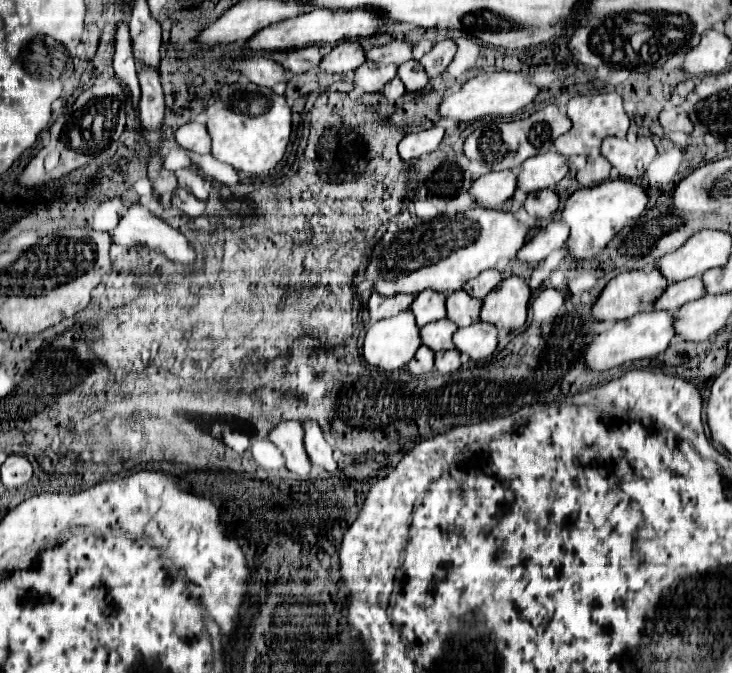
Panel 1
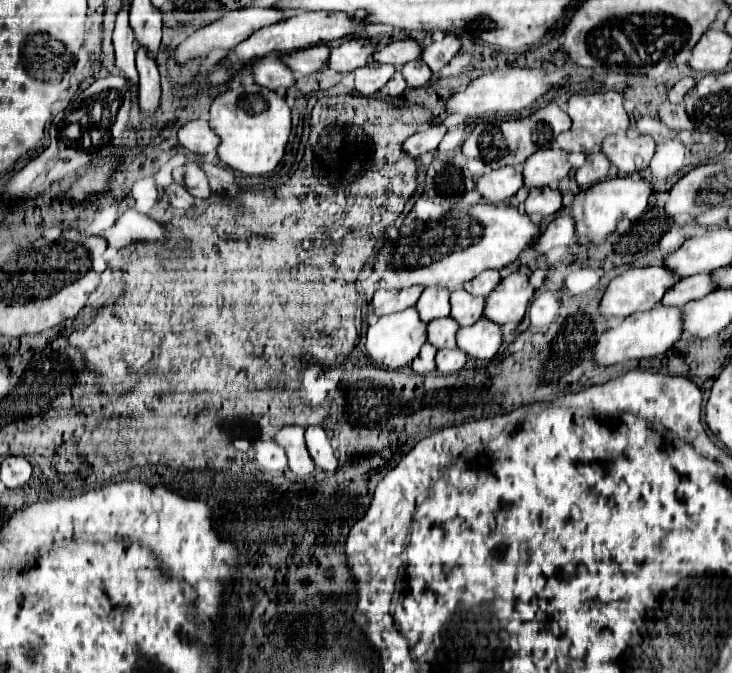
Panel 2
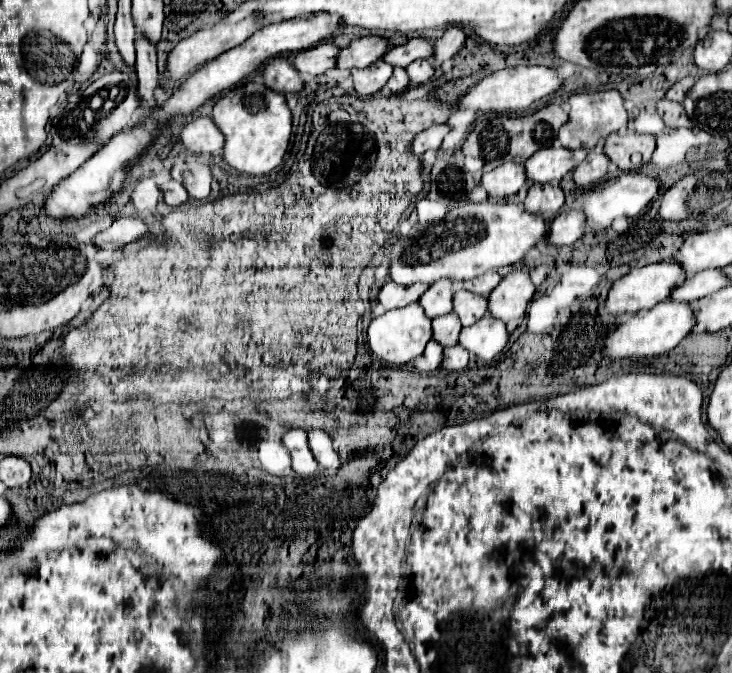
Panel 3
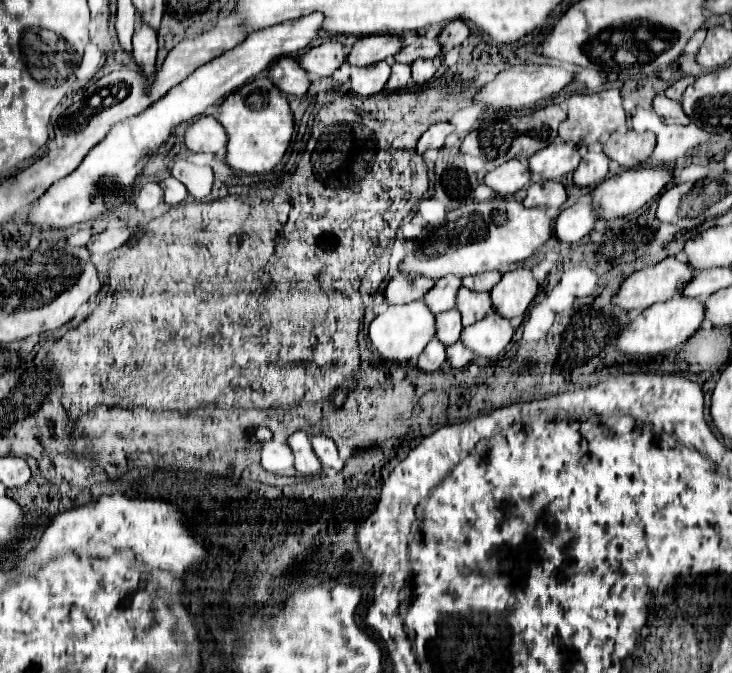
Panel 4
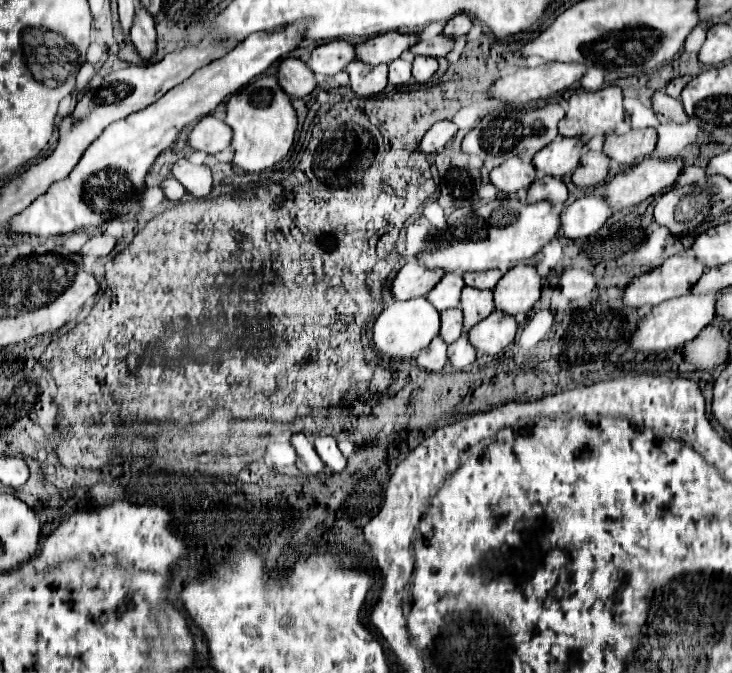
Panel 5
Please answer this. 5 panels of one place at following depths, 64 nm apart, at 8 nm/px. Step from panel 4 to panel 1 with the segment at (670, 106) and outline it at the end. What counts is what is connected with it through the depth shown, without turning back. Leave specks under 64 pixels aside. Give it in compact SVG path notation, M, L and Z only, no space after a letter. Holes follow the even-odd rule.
M666 106L660 112L660 126L666 132L684 132L684 134L690 134L692 128L694 128L688 114L682 108L676 108L676 106Z

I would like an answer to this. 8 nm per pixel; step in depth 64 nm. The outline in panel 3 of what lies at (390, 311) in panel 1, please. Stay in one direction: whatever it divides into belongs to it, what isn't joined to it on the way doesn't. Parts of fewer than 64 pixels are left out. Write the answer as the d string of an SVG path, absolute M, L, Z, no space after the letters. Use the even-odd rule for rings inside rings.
M386 284L378 292L378 302L384 306L384 310L404 308L406 304L418 302L420 296L428 290L428 284L412 284L412 286L398 286L398 284Z

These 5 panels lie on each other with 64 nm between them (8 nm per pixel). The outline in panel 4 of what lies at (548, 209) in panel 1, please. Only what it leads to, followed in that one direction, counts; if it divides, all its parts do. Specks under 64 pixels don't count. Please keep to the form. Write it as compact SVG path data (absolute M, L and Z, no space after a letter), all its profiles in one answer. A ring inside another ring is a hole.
M536 182L528 188L528 196L524 198L526 208L560 208L566 202L566 190L558 182Z

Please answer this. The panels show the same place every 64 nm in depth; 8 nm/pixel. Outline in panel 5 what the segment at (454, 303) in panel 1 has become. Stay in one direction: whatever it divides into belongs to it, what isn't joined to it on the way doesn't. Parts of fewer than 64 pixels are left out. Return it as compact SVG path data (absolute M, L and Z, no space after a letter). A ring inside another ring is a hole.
M464 288L460 296L460 308L464 312L464 330L472 328L494 312L492 292L476 292L472 288Z

